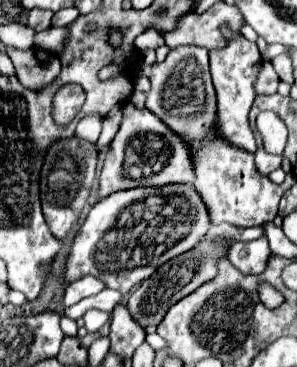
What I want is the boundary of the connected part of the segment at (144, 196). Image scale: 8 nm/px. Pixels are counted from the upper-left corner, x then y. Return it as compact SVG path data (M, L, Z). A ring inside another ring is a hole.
M166 184L162 188L134 188L134 190L114 192L112 196L106 196L106 200L100 200L88 212L84 224L80 226L72 244L72 254L68 258L64 282L68 286L70 282L86 274L92 274L98 276L108 288L126 294L134 284L140 284L142 280L150 278L158 270L158 266L194 248L206 236L208 228L210 228L210 212L206 212L206 204L202 204L202 196L194 192L192 184ZM140 240L164 240L164 248L160 250L160 244L148 246L142 244Z

